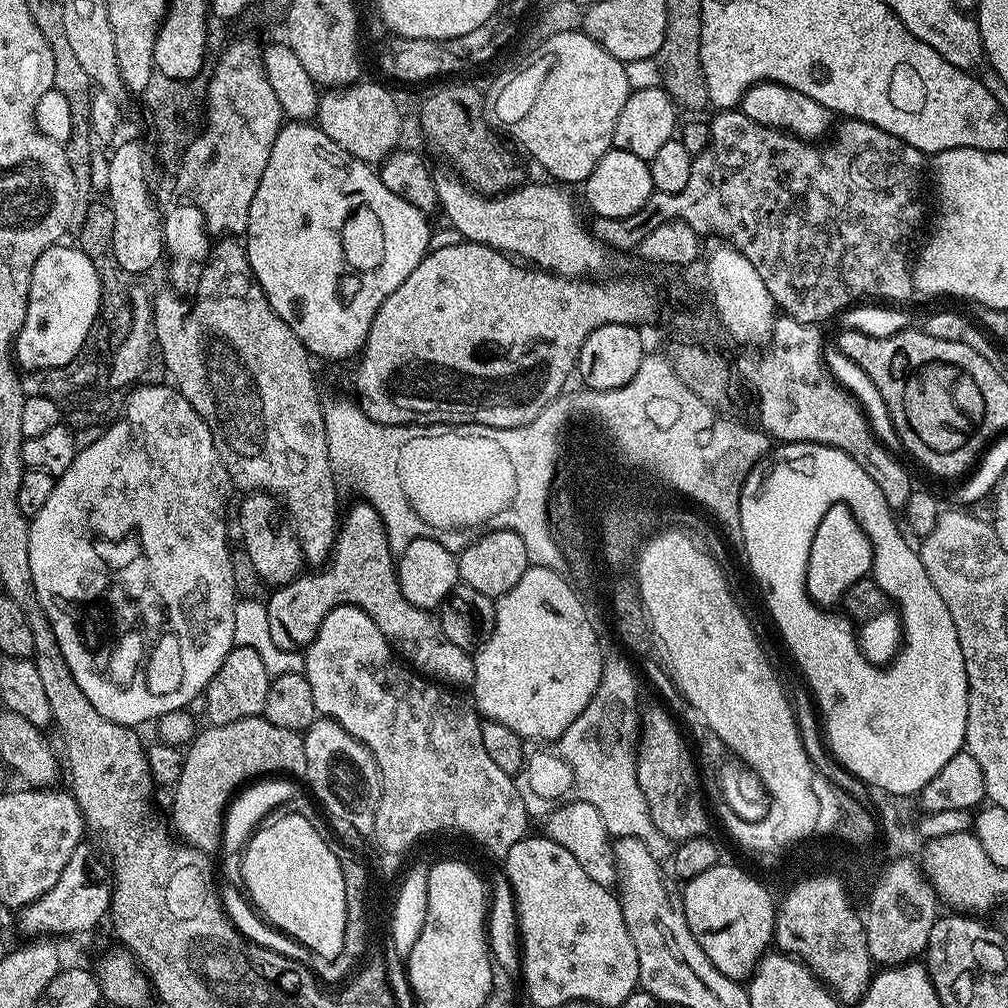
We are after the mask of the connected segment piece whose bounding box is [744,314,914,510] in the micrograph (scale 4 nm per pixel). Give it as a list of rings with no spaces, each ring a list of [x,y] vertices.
[[[783,314],[775,317],[772,336],[769,337],[766,347],[760,353],[765,352],[744,372],[745,378],[752,383],[752,388],[756,391],[756,416],[760,419],[759,427],[776,442],[825,444],[850,454],[850,458],[854,458],[854,462],[858,462],[858,466],[862,466],[862,470],[866,470],[866,474],[870,474],[870,478],[878,482],[878,490],[882,490],[882,498],[886,498],[891,508],[907,509],[908,499],[914,491],[912,476],[888,453],[891,451],[876,437],[860,403],[828,371],[824,364],[826,341],[820,337],[820,331],[821,329],[815,324],[803,324]]]

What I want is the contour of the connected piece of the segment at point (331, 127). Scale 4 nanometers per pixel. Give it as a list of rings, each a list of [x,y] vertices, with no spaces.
[[[357,82],[339,90],[328,90],[321,95],[314,117],[315,123],[342,150],[354,158],[373,166],[379,165],[390,153],[396,151],[400,140],[400,108],[396,100],[380,84]]]

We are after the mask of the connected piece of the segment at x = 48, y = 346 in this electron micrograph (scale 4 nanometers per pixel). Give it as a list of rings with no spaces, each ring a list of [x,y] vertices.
[[[68,242],[53,244],[38,258],[30,278],[30,294],[26,322],[16,335],[14,360],[25,373],[35,368],[49,370],[66,367],[83,353],[96,327],[96,317],[100,314],[100,269],[94,266],[92,257],[86,255],[79,246],[68,245]]]

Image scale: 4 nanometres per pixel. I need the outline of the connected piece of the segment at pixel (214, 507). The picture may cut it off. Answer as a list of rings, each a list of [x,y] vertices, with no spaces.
[[[165,383],[166,385],[143,384],[133,387],[127,393],[124,400],[126,418],[117,420],[116,423],[105,427],[99,433],[101,436],[97,440],[90,441],[85,448],[83,445],[77,451],[74,462],[70,462],[67,470],[61,476],[56,477],[56,485],[50,493],[49,500],[44,503],[42,510],[38,510],[36,516],[31,517],[28,525],[28,533],[30,534],[30,574],[34,574],[34,590],[38,590],[38,602],[42,602],[42,606],[46,610],[46,618],[50,618],[50,626],[54,626],[54,638],[58,638],[58,646],[62,646],[62,655],[66,658],[66,666],[70,666],[70,674],[74,674],[78,686],[82,686],[82,694],[86,694],[86,698],[90,698],[94,710],[98,710],[98,714],[102,714],[102,718],[110,718],[116,724],[129,726],[144,724],[147,720],[155,722],[159,720],[162,714],[170,714],[179,708],[187,709],[191,700],[199,701],[203,697],[204,690],[214,678],[214,674],[218,674],[218,666],[222,666],[222,662],[226,662],[226,654],[230,654],[230,650],[234,647],[234,610],[238,603],[238,597],[236,597],[236,568],[232,565],[232,552],[228,549],[228,524],[224,521],[224,511],[228,508],[230,481],[226,466],[220,461],[220,455],[214,446],[210,426],[206,426],[206,422],[198,414],[198,410],[194,410],[194,406],[190,406],[190,402],[186,402],[186,398],[176,391],[175,387],[169,386],[167,383]]]

